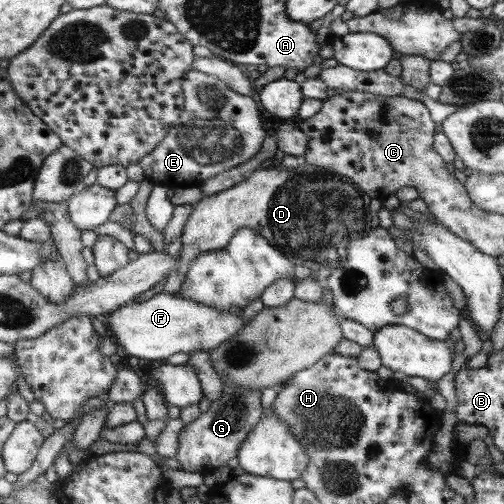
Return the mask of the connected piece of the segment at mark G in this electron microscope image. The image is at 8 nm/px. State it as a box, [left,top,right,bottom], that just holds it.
[175,381,262,473]

